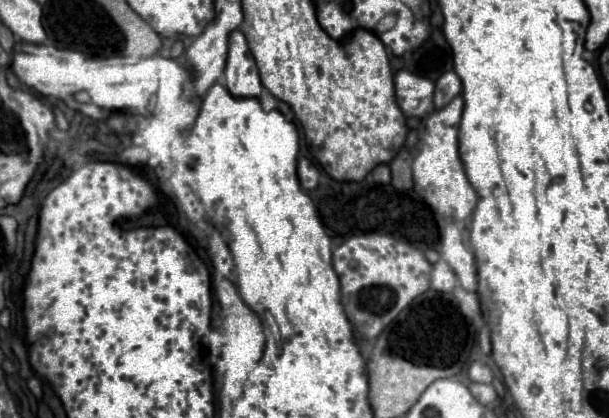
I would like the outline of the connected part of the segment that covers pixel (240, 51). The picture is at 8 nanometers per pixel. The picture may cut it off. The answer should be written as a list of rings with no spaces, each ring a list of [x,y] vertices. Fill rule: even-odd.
[[[240,31],[230,35],[228,59],[226,59],[226,89],[234,97],[254,97],[262,95],[262,83],[258,77],[258,67],[248,49],[248,43]]]

